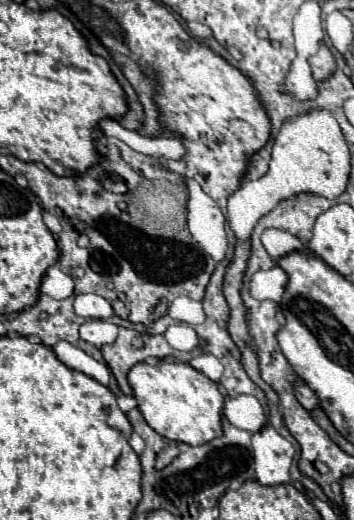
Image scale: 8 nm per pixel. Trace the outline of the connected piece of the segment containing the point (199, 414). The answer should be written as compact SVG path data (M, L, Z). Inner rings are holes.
M159 360L157 364L139 362L129 370L127 378L133 388L133 396L139 402L139 410L145 422L157 434L191 446L205 444L223 434L221 416L225 398L219 386L193 366L185 362L165 362L165 360Z

